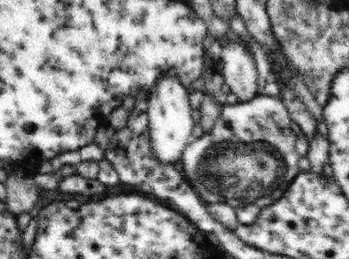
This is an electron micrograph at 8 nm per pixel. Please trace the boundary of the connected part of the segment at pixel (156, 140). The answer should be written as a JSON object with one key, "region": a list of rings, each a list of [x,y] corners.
{"region":[[[168,72],[160,76],[159,79],[160,81],[156,81],[156,85],[152,87],[148,98],[150,146],[162,164],[180,163],[183,151],[193,138],[191,133],[195,125],[191,114],[193,109],[190,105],[190,94],[176,74]]]}

